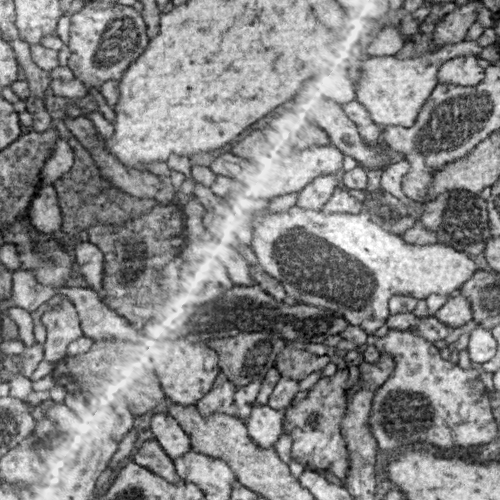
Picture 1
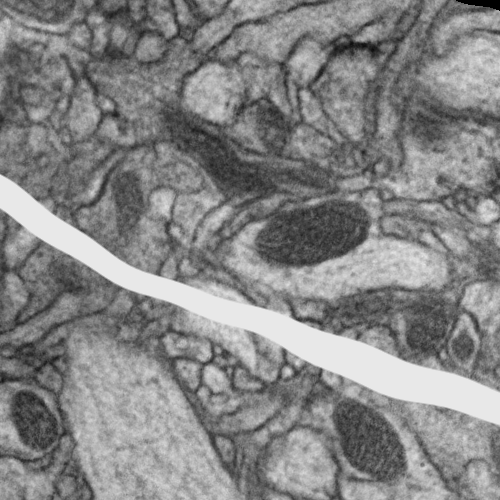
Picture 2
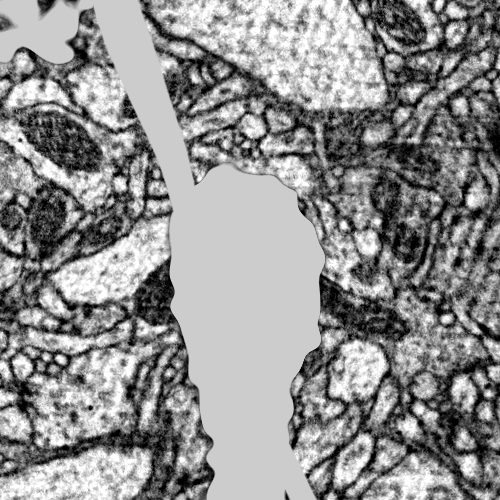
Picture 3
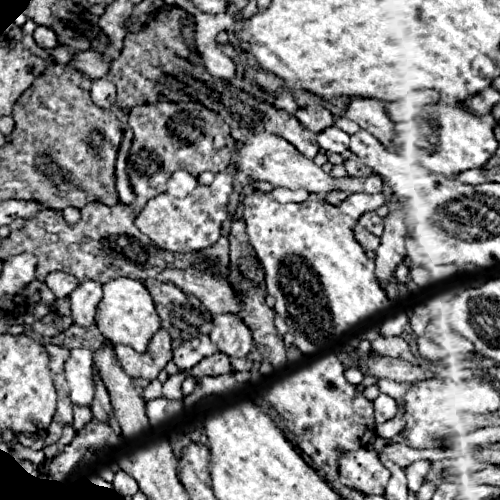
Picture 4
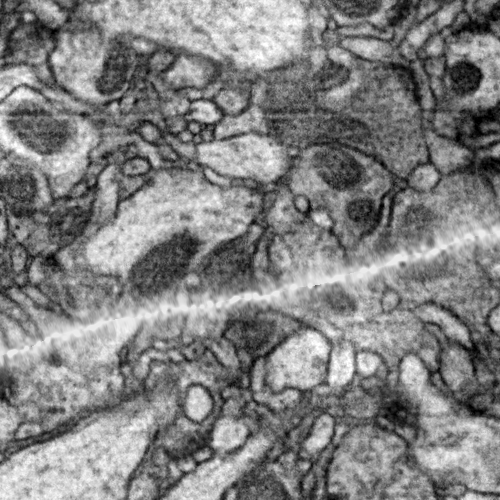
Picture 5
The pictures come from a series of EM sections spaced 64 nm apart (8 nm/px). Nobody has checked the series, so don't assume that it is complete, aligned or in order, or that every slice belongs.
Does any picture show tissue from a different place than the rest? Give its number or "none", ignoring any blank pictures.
none

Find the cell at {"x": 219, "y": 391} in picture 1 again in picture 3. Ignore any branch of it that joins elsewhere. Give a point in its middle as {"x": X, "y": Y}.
{"x": 313, "y": 399}

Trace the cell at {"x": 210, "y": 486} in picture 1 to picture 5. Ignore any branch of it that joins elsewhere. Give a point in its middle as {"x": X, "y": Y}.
{"x": 322, "y": 431}

